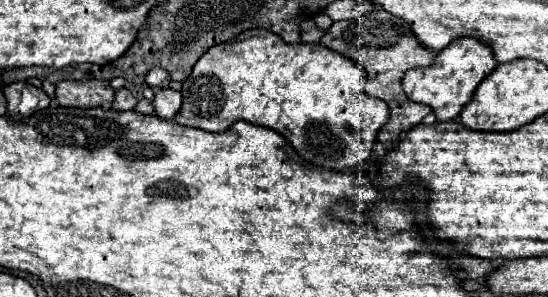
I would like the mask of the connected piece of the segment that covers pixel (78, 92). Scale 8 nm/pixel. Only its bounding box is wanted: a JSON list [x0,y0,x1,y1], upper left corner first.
[54,80,114,108]

